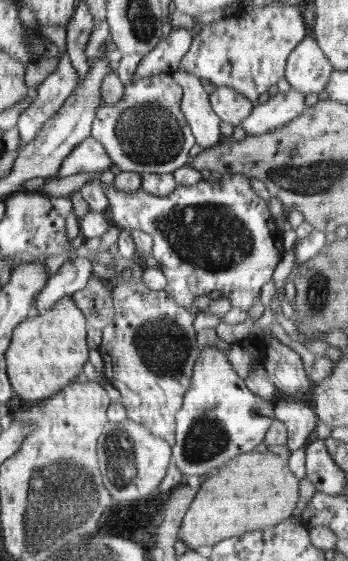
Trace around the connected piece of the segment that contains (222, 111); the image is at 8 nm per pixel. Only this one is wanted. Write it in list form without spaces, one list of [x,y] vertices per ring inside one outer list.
[[[216,87],[209,99],[213,111],[221,118],[221,121],[233,126],[241,124],[257,104],[233,88],[225,87]]]

